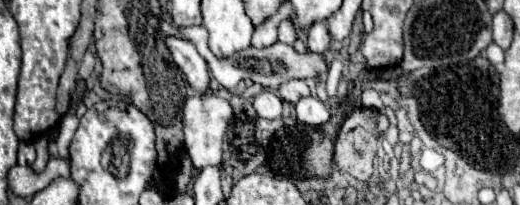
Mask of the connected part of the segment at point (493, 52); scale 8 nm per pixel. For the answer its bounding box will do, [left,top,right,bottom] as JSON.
[485,42,503,66]

